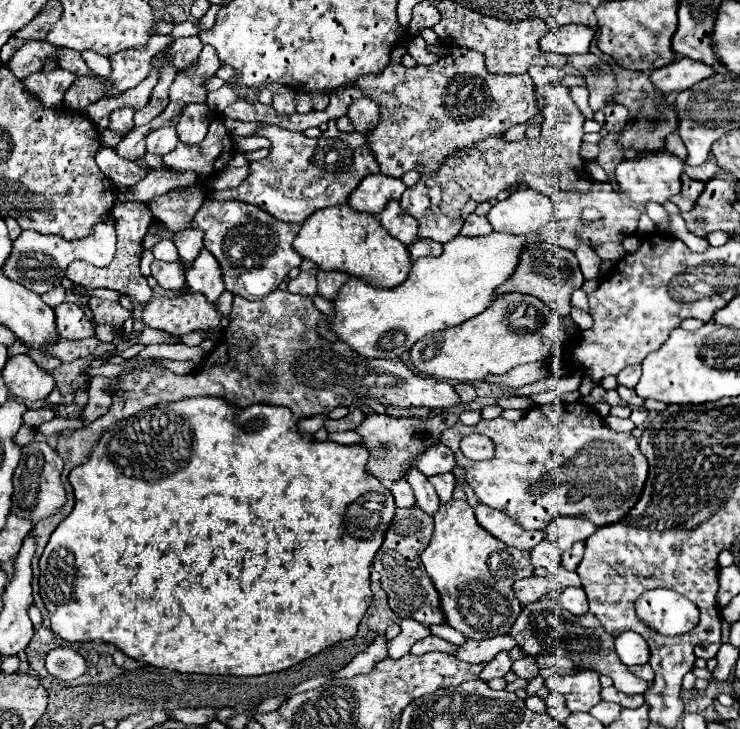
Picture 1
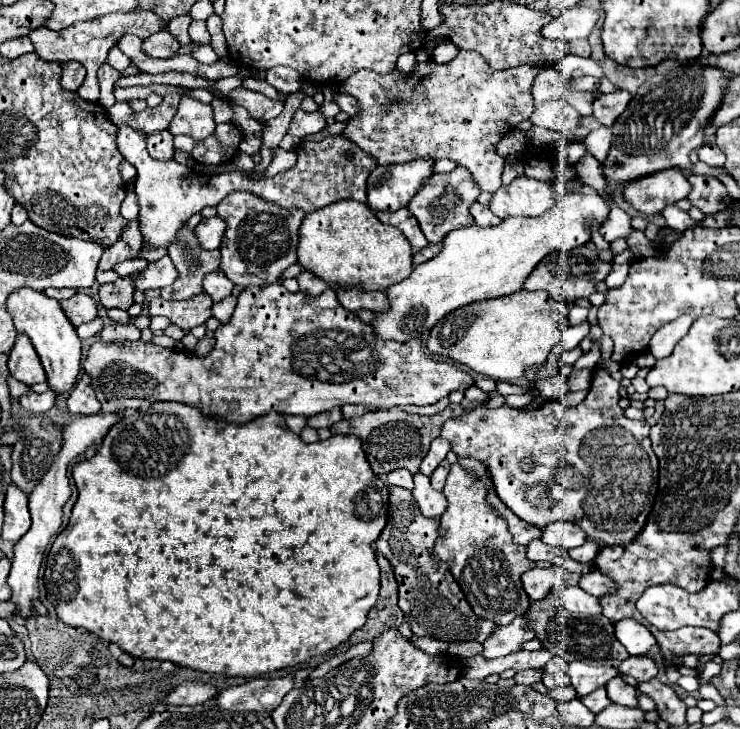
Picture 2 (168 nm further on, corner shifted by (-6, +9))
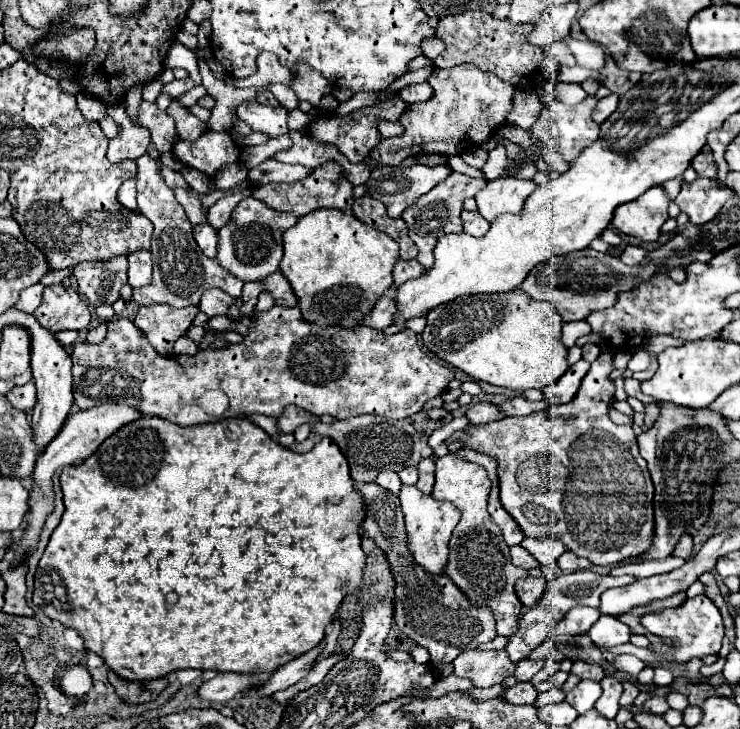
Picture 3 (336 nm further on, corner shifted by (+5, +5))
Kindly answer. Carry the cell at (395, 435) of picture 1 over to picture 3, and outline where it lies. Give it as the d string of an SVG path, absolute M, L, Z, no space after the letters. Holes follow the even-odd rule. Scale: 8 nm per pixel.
M422 409L416 415L400 419L400 421L390 421L390 419L384 419L378 415L356 415L352 419L334 421L334 423L320 423L318 421L310 427L308 439L302 443L290 445L290 449L298 451L298 453L306 453L314 447L314 443L318 443L322 437L328 435L340 447L342 455L348 459L350 475L352 475L354 483L356 485L370 483L384 469L400 471L402 467L410 467L410 465L416 467L426 457L434 457L434 449L430 449L428 437L432 435L432 431L444 427L452 419L454 417L444 409L432 409L432 411Z

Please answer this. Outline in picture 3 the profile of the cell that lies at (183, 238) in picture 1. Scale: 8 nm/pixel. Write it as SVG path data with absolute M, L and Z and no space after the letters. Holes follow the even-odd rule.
M196 225L194 227L194 239L204 251L206 257L216 257L216 247L218 247L218 233L212 225Z

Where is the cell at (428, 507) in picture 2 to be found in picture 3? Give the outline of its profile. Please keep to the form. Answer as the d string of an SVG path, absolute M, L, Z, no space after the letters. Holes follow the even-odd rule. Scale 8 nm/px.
M408 485L400 489L398 497L400 497L400 509L406 519L406 533L408 533L406 543L410 545L412 557L426 571L430 579L434 579L434 575L444 575L444 567L448 561L448 541L452 537L454 527L460 521L460 511L456 511L452 503L438 501L432 495L424 495L416 487L408 487Z

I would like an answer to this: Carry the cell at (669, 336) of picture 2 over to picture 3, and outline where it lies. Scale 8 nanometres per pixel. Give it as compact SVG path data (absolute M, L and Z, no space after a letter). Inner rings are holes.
M640 349L632 359L628 362L628 369L634 372L641 372L644 369L648 369L648 359L650 359L650 353L646 349Z

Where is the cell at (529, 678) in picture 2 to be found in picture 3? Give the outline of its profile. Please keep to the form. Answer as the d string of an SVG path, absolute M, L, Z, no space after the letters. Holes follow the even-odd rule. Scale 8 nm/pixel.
M516 683L514 687L508 687L504 693L504 699L512 705L534 705L536 701L536 689L532 683Z

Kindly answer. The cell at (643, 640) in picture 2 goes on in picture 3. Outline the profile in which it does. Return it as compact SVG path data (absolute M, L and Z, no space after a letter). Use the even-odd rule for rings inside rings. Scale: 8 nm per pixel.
M600 615L600 619L590 627L588 637L594 645L598 647L614 647L620 643L628 643L630 639L630 629L628 625L620 623L620 619L610 617L610 615Z

